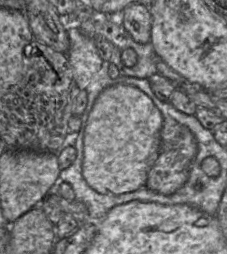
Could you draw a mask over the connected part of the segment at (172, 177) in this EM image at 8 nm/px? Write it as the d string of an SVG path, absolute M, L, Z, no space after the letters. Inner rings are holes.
M172 118L163 119L159 155L146 187L164 195L178 191L188 180L198 146L190 129Z

